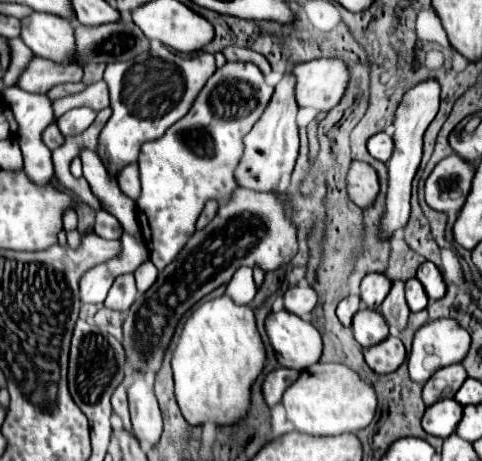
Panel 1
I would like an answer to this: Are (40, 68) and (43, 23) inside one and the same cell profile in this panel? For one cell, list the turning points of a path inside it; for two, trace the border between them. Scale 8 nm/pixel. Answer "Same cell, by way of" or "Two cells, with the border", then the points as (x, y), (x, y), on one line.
Two cells, with the border (34, 55), (40, 56), (41, 58), (53, 60), (53, 62), (58, 62), (61, 64), (68, 64), (70, 62), (73, 62)

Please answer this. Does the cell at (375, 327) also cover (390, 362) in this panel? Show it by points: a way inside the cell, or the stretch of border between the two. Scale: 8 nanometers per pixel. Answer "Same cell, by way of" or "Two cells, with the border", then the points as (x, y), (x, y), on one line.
Two cells, with the border (363, 350), (380, 344), (381, 342), (383, 342), (383, 340), (386, 340), (390, 335)

